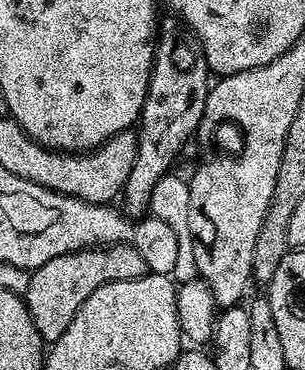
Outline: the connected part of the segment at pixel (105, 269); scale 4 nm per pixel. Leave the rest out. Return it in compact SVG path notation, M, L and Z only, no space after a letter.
M108 244L93 248L83 248L80 252L61 254L57 258L49 258L45 266L34 269L29 278L29 286L25 293L27 309L33 318L33 326L37 326L37 334L45 342L54 342L65 334L69 322L73 322L73 314L81 310L81 302L97 290L97 286L105 286L109 282L121 282L129 278L141 278L148 275L147 263L137 250L128 244Z

